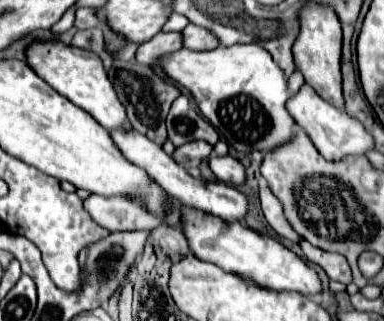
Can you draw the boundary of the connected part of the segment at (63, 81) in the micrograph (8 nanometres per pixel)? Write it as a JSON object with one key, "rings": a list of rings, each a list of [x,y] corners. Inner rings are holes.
{"rings":[[[59,41],[33,43],[27,49],[27,63],[57,93],[61,93],[63,97],[73,101],[77,107],[87,111],[107,131],[115,131],[115,129],[127,131],[127,129],[131,129],[131,123],[127,121],[127,113],[123,109],[123,103],[119,101],[119,97],[117,97],[117,93],[115,93],[115,89],[113,89],[113,85],[107,77],[103,61],[93,51],[63,45]]]}

